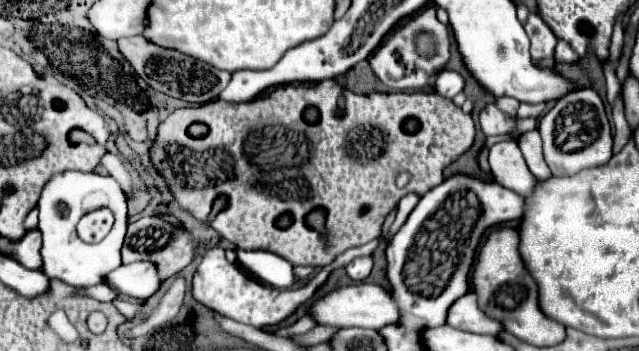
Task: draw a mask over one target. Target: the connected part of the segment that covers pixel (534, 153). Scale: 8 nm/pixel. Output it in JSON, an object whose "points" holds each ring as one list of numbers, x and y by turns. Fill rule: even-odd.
{"points":[[536,131,524,133,520,137,518,145,522,149,522,155,524,155,526,163,528,163,528,169,532,171,532,175,536,179,544,181,551,177,551,171,544,160,540,133,536,133]]}

